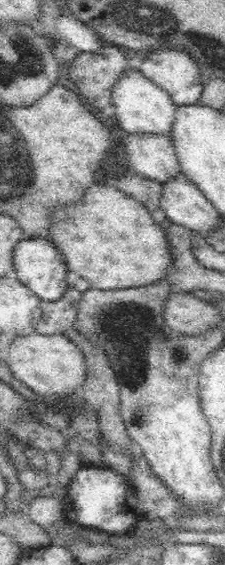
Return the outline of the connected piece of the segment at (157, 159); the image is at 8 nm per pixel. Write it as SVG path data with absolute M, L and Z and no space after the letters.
M129 135L125 151L133 171L145 179L167 183L183 173L171 139L159 135Z

